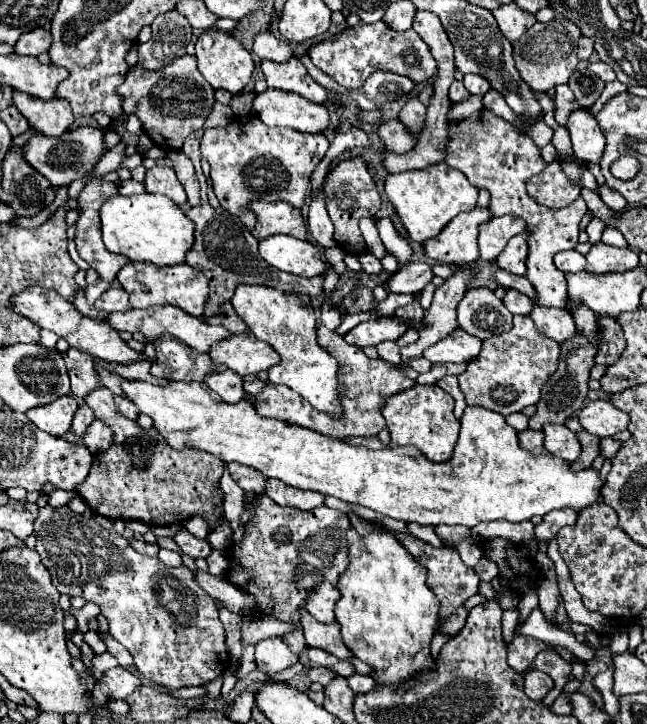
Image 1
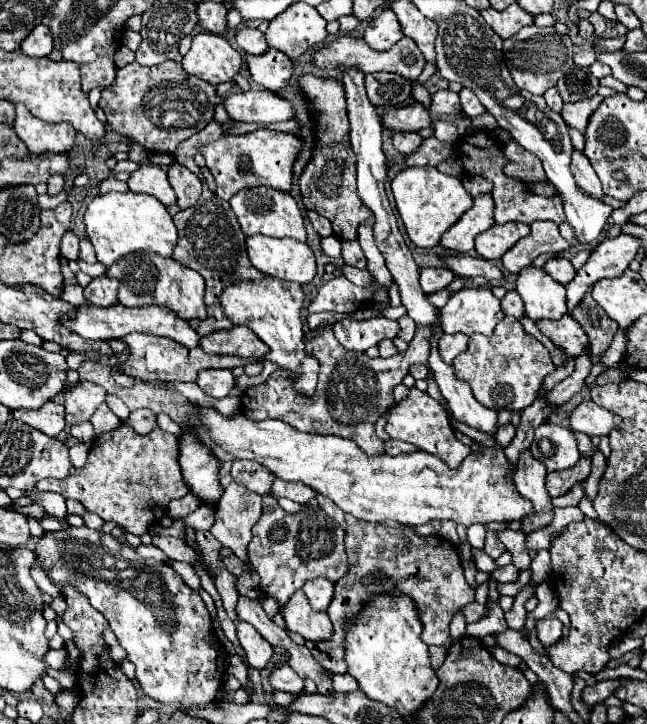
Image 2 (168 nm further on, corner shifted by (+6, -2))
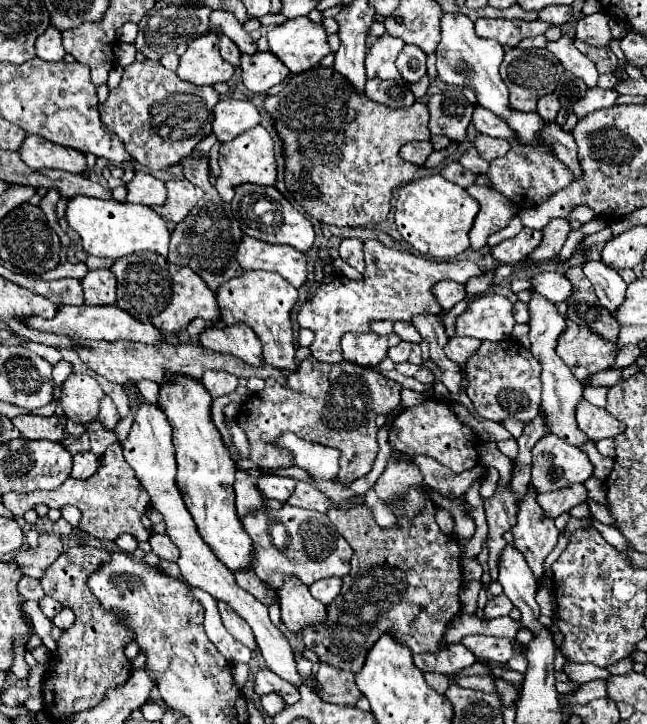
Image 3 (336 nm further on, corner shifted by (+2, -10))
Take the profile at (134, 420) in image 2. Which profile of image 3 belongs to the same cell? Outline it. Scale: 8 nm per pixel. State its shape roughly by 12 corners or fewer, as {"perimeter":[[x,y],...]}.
{"perimeter":[[142,402],[124,458],[164,516],[182,578],[232,606],[266,666],[300,686],[268,608],[214,556],[176,486],[172,428]]}

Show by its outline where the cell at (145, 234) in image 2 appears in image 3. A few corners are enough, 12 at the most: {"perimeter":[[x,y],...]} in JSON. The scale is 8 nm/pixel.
{"perimeter":[[90,196],[66,218],[88,254],[168,256],[170,230],[150,206]]}

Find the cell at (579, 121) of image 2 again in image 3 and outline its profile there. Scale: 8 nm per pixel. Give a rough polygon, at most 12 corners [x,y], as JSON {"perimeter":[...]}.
{"perimeter":[[590,88],[586,98],[572,106],[578,120],[614,106],[616,90]]}

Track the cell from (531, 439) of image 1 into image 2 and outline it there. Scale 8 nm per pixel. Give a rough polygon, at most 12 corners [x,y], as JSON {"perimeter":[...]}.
{"perimeter":[[530,452],[520,456],[514,486],[530,500],[534,514],[522,518],[528,536],[546,528],[554,516],[544,488],[548,472]]}

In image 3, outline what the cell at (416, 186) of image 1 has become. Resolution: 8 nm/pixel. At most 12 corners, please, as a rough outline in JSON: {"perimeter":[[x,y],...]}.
{"perimeter":[[440,174],[400,188],[396,226],[422,256],[470,246],[478,202]]}

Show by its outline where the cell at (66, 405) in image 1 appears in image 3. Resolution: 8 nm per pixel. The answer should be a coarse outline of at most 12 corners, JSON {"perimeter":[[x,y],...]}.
{"perimeter":[[22,414],[12,424],[28,440],[64,438],[58,416]]}

